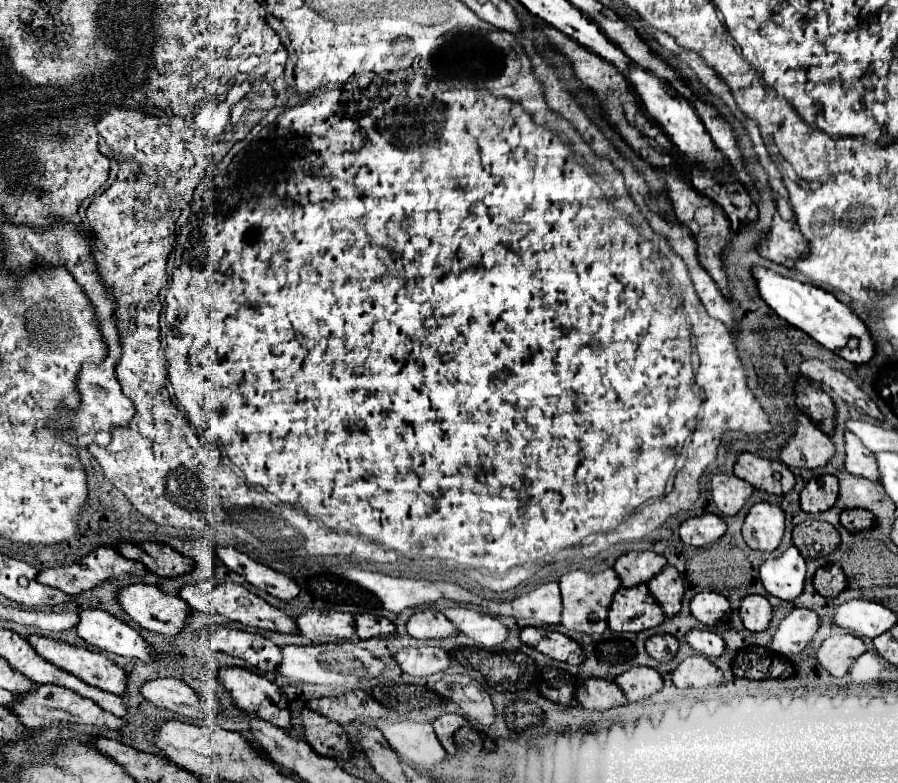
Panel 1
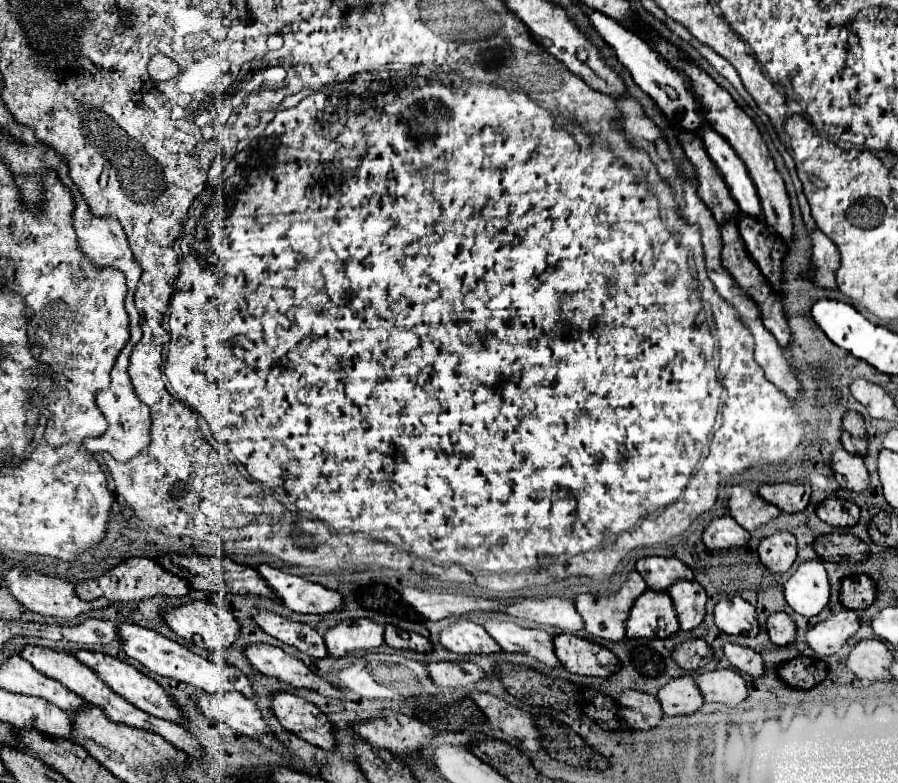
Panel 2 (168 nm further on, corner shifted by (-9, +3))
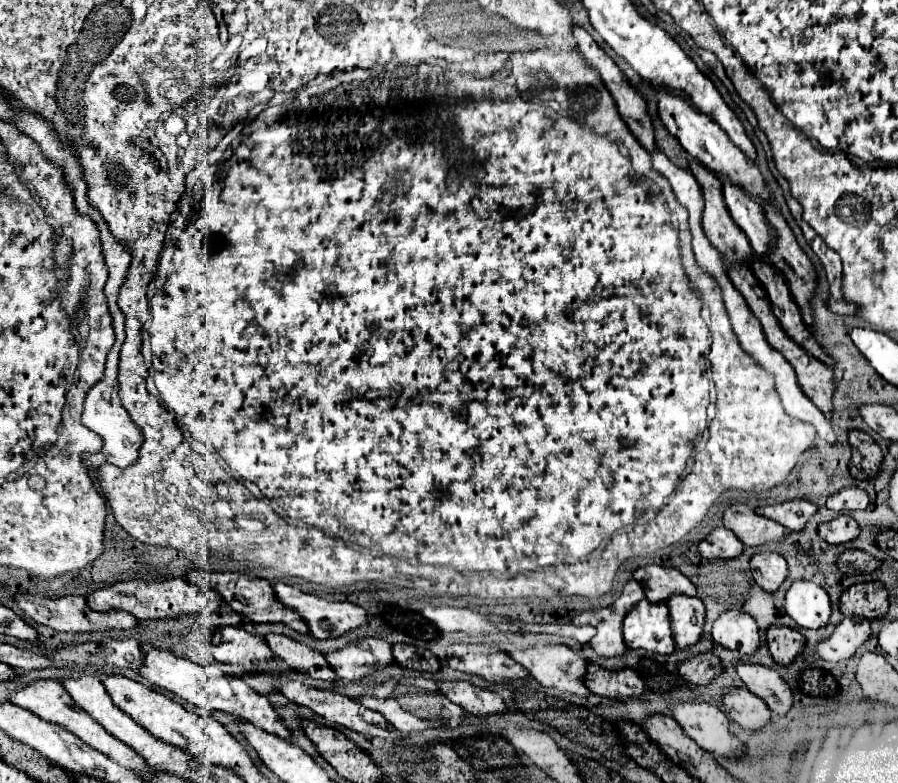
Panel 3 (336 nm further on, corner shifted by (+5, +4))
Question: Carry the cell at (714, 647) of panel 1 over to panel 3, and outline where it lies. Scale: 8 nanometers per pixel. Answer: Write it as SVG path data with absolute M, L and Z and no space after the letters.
M736 661L736 673L746 683L748 691L760 697L774 713L784 715L792 705L792 691L780 675L764 665Z

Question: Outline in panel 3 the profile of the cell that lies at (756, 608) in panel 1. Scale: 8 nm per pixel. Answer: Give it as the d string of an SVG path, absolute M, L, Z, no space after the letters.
M772 625L766 631L766 643L776 663L790 663L802 649L804 649L804 637L790 629L790 627L778 627Z

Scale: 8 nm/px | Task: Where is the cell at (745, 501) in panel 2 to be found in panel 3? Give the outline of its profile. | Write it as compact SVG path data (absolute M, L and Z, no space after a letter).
M734 503L724 511L722 523L730 529L744 545L762 545L768 541L780 541L784 527L764 515L756 515L748 505Z

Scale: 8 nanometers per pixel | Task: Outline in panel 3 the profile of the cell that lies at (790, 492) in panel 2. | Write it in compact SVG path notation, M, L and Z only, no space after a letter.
M792 499L792 501L766 505L766 507L756 509L756 513L778 521L780 525L784 525L790 531L804 529L806 521L814 515L814 511L816 511L816 505L812 505L810 501L804 501L804 499Z

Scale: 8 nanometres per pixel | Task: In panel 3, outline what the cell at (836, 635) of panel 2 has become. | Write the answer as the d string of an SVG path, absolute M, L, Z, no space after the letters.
M846 615L828 639L816 643L816 653L824 661L842 661L856 653L856 649L870 637L870 621L858 615Z

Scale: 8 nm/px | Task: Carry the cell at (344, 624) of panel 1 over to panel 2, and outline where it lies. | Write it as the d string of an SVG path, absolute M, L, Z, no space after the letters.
M362 618L360 622L344 622L324 636L328 652L334 658L344 658L350 652L356 650L368 650L378 648L384 644L384 628L372 620Z

